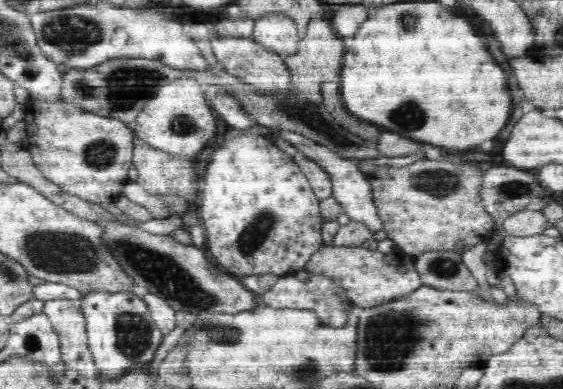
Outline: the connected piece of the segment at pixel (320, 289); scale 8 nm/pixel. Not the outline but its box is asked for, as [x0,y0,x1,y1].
[260,274,346,327]

